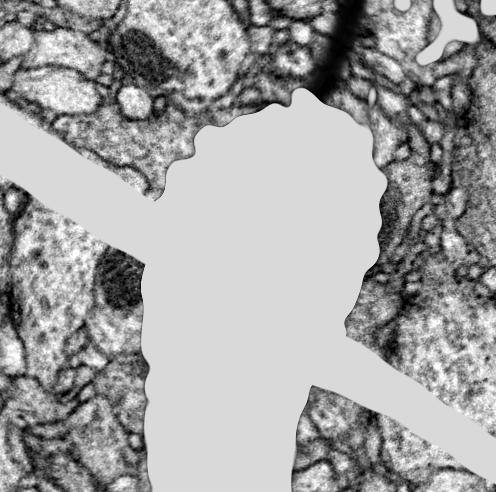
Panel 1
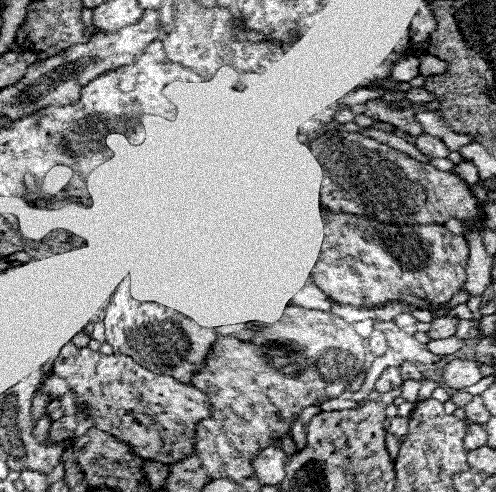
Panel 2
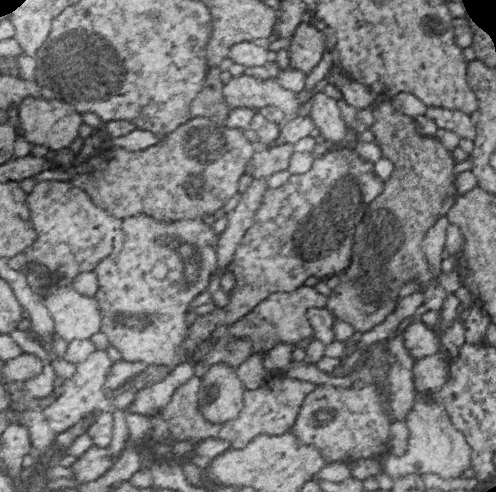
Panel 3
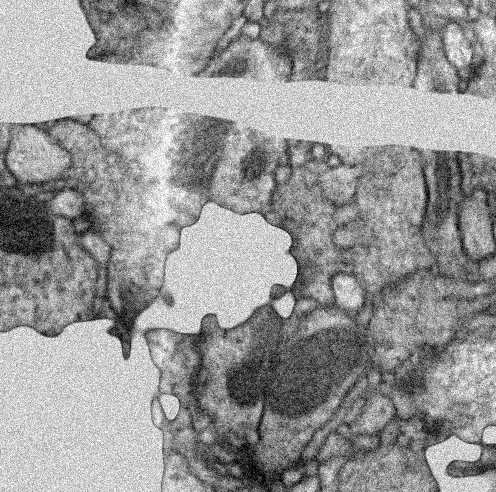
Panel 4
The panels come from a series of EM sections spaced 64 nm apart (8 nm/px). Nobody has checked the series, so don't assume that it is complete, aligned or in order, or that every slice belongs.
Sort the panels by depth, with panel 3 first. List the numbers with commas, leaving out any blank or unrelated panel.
3, 4, 2, 1

